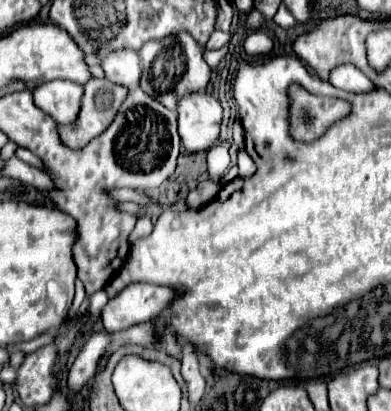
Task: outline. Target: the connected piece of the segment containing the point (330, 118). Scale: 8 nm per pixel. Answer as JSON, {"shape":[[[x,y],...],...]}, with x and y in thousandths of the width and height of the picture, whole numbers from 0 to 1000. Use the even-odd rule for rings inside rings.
{"shape":[[[762,204],[737,217],[742,236],[739,297],[742,326],[757,343],[803,343],[813,338],[839,304],[864,294],[890,275],[895,255],[875,241],[849,236],[803,236],[783,226]]]}

